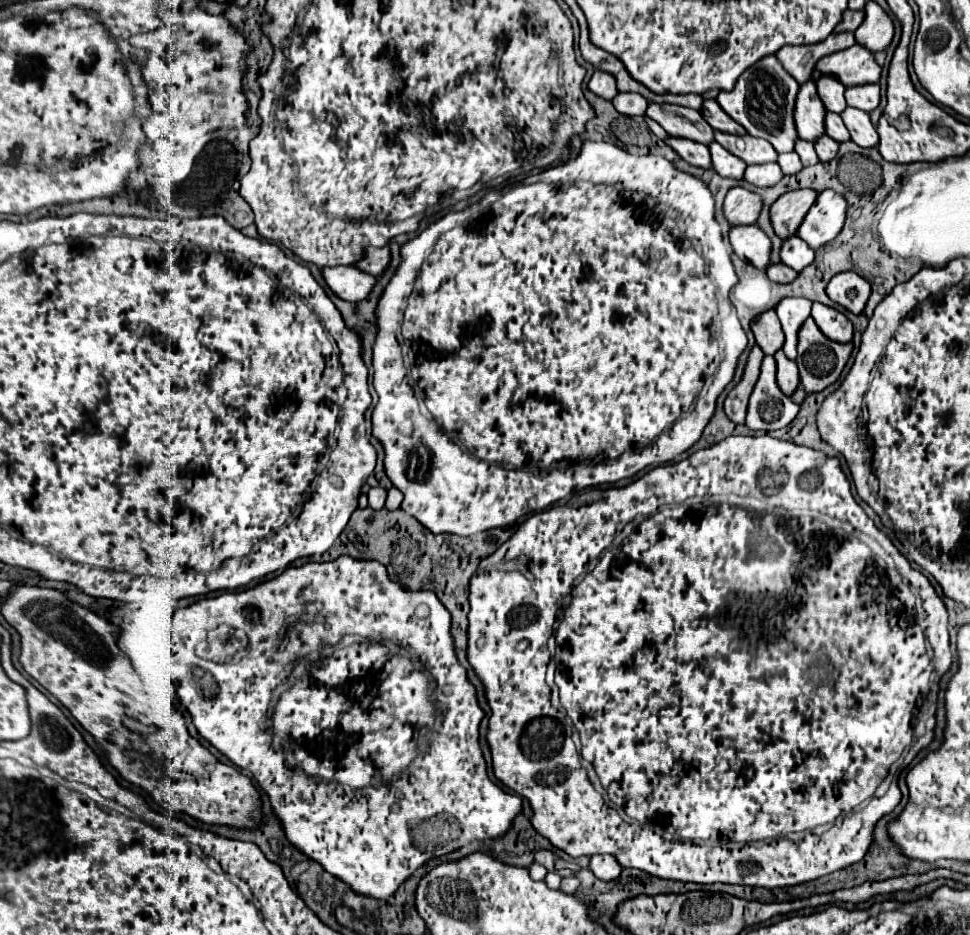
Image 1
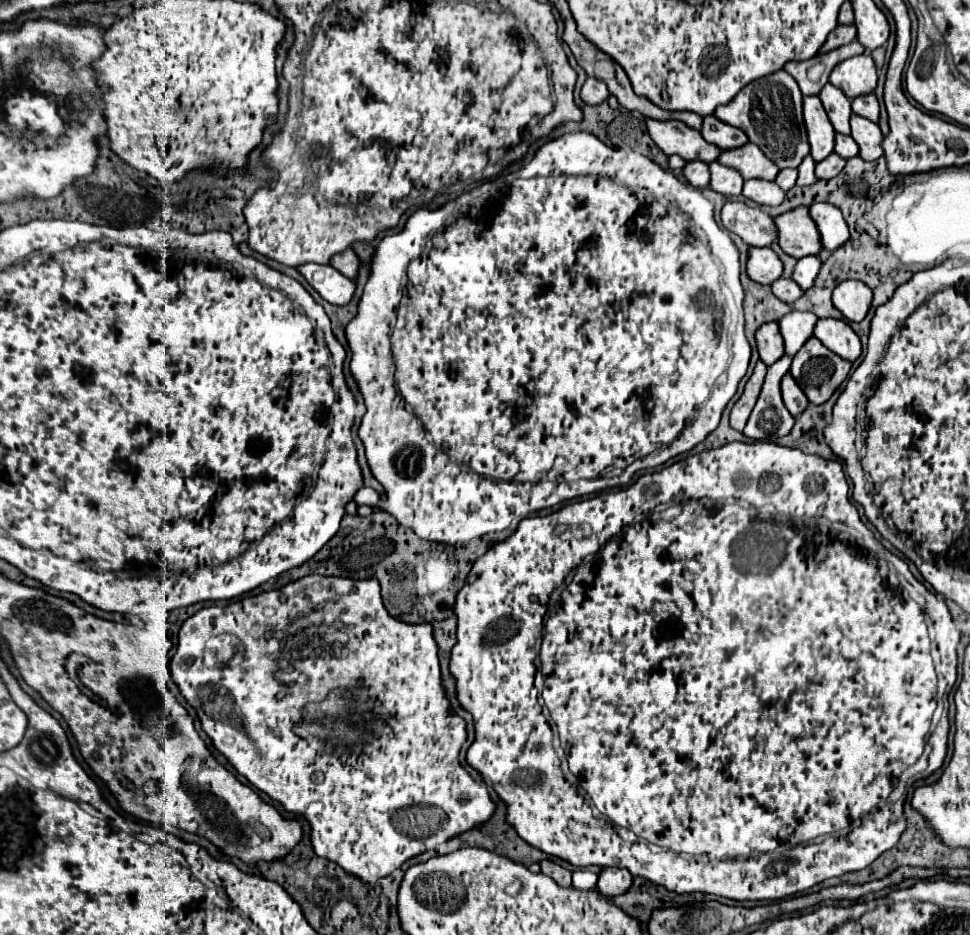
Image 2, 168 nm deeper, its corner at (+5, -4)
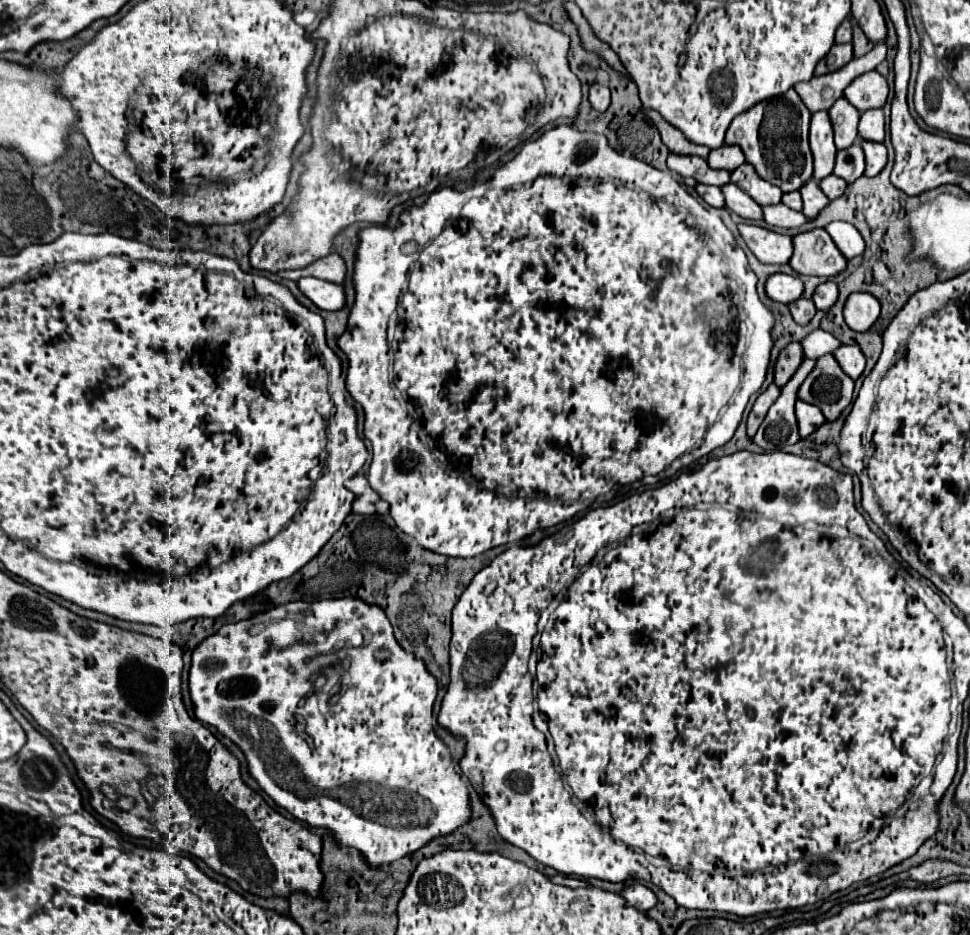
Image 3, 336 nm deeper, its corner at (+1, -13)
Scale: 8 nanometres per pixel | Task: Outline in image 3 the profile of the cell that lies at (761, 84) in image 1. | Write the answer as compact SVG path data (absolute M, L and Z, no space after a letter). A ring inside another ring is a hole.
M789 89L785 95L761 101L761 105L753 105L749 113L735 117L725 133L725 143L739 145L747 161L765 181L781 187L781 191L797 191L813 175L809 119L811 111L805 107L801 97L797 97L797 91Z

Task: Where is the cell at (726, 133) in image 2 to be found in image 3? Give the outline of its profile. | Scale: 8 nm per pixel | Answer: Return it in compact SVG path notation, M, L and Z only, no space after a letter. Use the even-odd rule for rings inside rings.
M723 145L721 149L713 149L707 157L709 167L713 169L727 169L735 171L739 165L745 163L745 155L735 145Z

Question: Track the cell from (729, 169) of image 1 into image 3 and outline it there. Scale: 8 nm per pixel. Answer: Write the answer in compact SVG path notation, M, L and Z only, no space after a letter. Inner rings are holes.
M733 183L723 185L721 191L723 191L723 197L725 197L725 207L729 211L733 211L733 213L737 213L745 219L751 219L751 221L759 221L763 217L761 207L737 185L733 185Z

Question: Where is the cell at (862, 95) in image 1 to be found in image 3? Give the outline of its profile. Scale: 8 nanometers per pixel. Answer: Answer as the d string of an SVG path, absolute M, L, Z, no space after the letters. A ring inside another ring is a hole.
M867 109L859 121L859 137L869 141L885 139L885 117L883 109Z

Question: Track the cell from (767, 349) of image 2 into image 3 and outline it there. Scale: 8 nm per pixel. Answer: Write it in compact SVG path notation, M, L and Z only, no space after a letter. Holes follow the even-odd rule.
M789 343L777 357L775 363L775 385L781 387L785 385L791 375L795 373L795 369L799 367L799 363L803 361L803 349L799 343Z

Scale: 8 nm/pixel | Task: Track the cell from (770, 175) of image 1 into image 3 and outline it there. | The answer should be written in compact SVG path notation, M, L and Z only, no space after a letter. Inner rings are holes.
M785 203L763 205L761 209L763 209L763 219L765 219L769 225L775 225L775 227L791 229L791 227L799 227L801 223L807 221L807 217L805 217L801 211L789 209Z

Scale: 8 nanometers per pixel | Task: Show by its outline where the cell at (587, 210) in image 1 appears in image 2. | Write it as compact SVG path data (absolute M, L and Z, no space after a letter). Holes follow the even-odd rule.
M565 132L535 150L533 158L520 170L483 182L441 208L419 208L411 214L401 232L385 236L371 256L371 270L357 314L345 326L347 344L351 348L349 370L357 380L367 408L357 432L367 448L371 474L385 488L385 510L423 540L465 544L489 532L503 532L515 518L523 520L533 512L603 488L626 486L636 472L654 470L703 442L719 426L721 414L735 396L751 360L751 346L741 316L745 292L739 282L739 252L729 232L711 230L715 226L713 204L699 188L677 180L643 154L625 148L609 148L589 132ZM396 309L397 322L391 344L391 323Z

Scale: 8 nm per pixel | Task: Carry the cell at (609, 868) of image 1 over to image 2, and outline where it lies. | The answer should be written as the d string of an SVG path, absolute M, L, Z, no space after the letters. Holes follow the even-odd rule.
M605 868L599 874L599 882L597 882L597 890L603 896L621 896L625 894L633 884L633 876L629 874L629 870L621 870L621 868Z

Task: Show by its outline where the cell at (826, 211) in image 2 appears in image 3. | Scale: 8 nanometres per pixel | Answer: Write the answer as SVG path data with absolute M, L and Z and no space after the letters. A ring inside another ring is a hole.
M833 221L833 223L825 225L825 231L831 235L831 239L835 241L835 245L839 247L839 251L843 253L845 259L853 259L863 253L863 249L865 249L863 237L851 223Z

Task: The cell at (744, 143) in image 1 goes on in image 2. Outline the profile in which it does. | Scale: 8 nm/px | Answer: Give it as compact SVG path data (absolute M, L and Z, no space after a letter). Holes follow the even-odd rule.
M751 142L735 148L733 152L721 152L719 162L727 168L735 168L743 176L743 180L775 180L779 172L779 168L771 160L765 160L765 154L761 154L759 148Z

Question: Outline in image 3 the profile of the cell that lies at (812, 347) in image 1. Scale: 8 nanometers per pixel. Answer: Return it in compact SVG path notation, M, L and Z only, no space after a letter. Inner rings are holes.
M823 355L799 387L799 399L817 405L829 421L835 421L853 399L853 379L841 371L833 355Z

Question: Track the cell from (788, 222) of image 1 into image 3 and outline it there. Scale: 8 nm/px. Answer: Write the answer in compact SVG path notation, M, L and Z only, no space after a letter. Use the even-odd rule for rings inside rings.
M811 229L793 237L793 257L789 265L801 275L833 277L847 265L823 229Z

